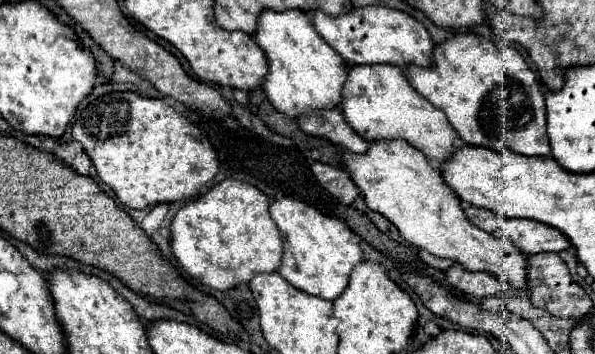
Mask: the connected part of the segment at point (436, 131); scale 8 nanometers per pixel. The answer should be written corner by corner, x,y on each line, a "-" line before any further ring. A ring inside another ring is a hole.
392,64
348,66
340,112
344,114
346,124
350,124
364,140
404,138
406,142
410,142
414,148
422,150
430,160
436,162
446,160
446,156
450,156
454,144
458,142
458,136
448,124
446,116
410,86
400,66

